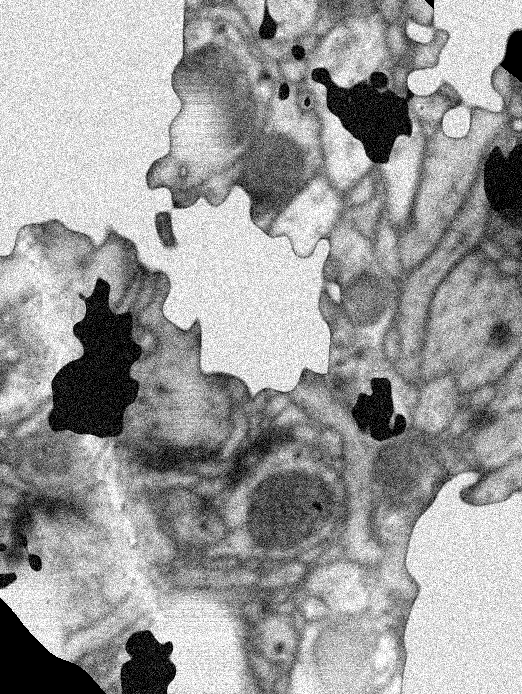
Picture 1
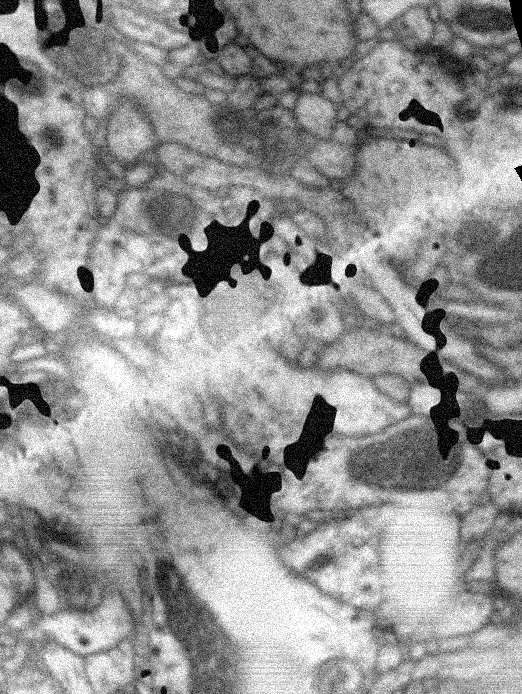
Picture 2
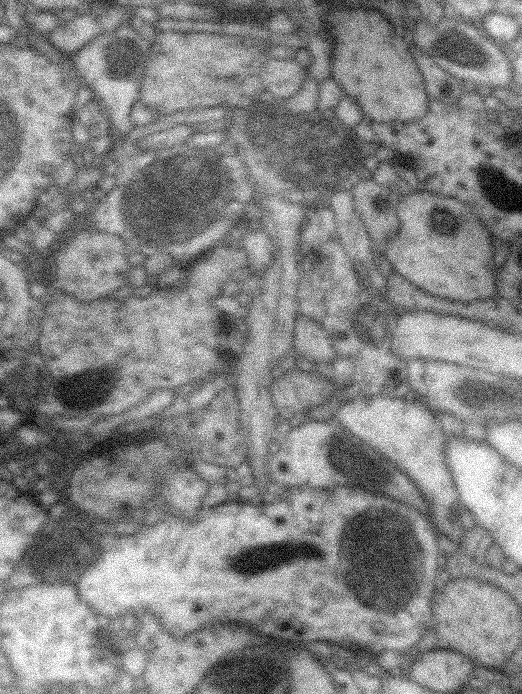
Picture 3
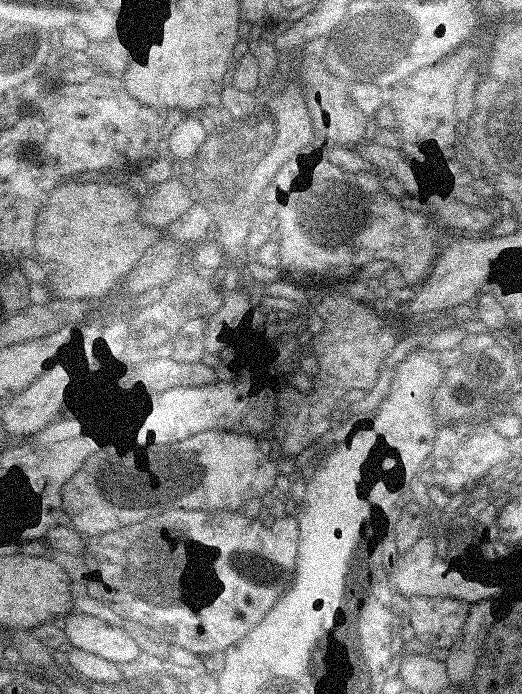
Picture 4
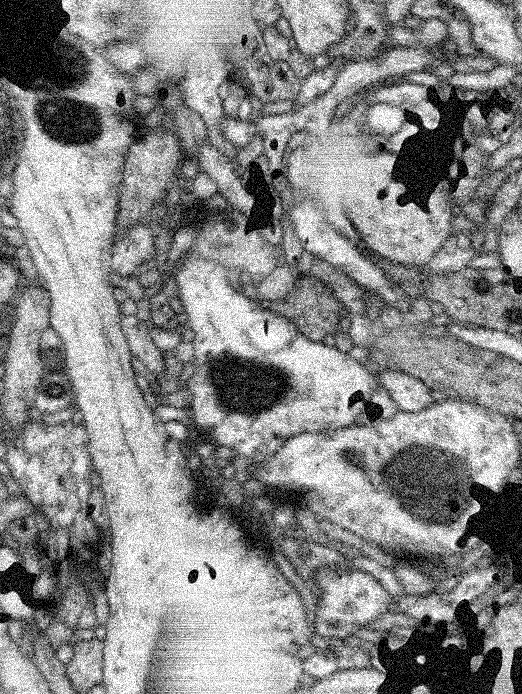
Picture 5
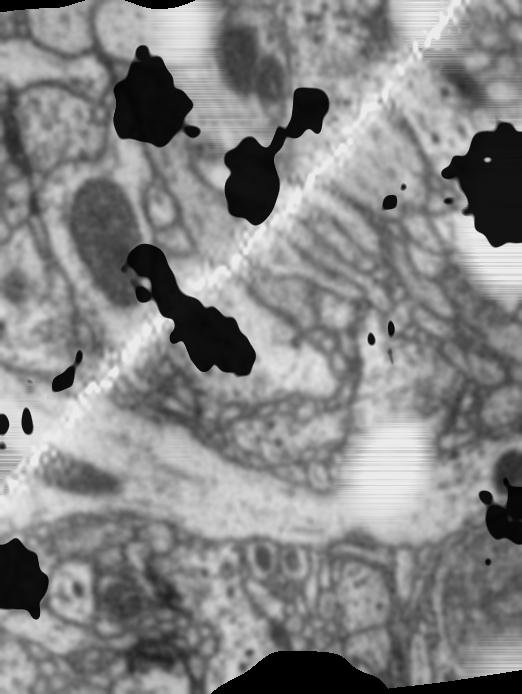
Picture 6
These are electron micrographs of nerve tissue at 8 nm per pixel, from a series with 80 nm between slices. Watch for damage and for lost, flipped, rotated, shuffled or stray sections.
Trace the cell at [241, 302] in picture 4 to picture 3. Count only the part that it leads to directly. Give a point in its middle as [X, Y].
[309, 339]

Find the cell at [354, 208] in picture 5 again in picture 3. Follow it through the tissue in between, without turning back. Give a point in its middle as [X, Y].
[439, 245]

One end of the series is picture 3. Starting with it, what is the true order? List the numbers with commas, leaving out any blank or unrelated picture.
3, 1, 4, 2, 6, 5

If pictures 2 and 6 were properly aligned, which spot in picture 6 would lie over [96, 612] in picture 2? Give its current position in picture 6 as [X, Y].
[89, 578]

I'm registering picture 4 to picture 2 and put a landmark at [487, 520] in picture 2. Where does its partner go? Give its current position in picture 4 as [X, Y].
[64, 546]

